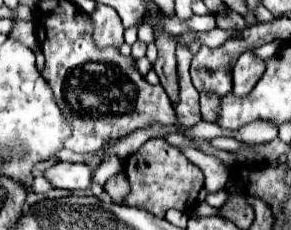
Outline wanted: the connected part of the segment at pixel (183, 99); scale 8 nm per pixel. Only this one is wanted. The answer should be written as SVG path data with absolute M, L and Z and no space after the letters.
M184 45L176 47L176 59L178 59L178 101L172 103L176 111L178 125L182 127L192 127L196 125L202 117L198 111L198 91L194 89L190 81L190 51Z

